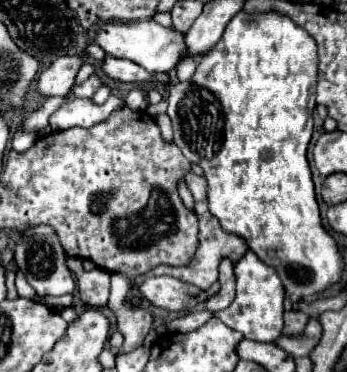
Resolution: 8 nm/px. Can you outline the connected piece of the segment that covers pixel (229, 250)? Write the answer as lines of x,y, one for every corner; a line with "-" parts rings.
188,172
184,180
186,180
190,192
194,194
194,212
196,212
198,222
200,222
200,232
198,232
200,244
198,244
198,250
196,250
196,254
194,254
194,258
192,258
188,264
184,264
184,266
160,264
160,266
152,268
150,272
138,276
138,278
136,278
136,284
138,284
138,286
140,286
148,276
162,276
162,274
168,274
168,276
174,276
174,278
178,278
178,280
190,282
190,284
198,286
200,290
210,290
210,286
212,286
212,282
214,282
214,274
212,274
212,272
216,272
216,268
220,266
220,260
222,260
222,258
230,258
232,264
236,264
236,262
242,258
242,254
248,250
248,246
246,246
246,242
244,242
242,238
238,238
238,236
234,236
234,234
224,234
224,230
218,226
218,220
208,212
208,206
206,206
206,178
204,178
204,176
198,176
198,174
194,174
194,172

